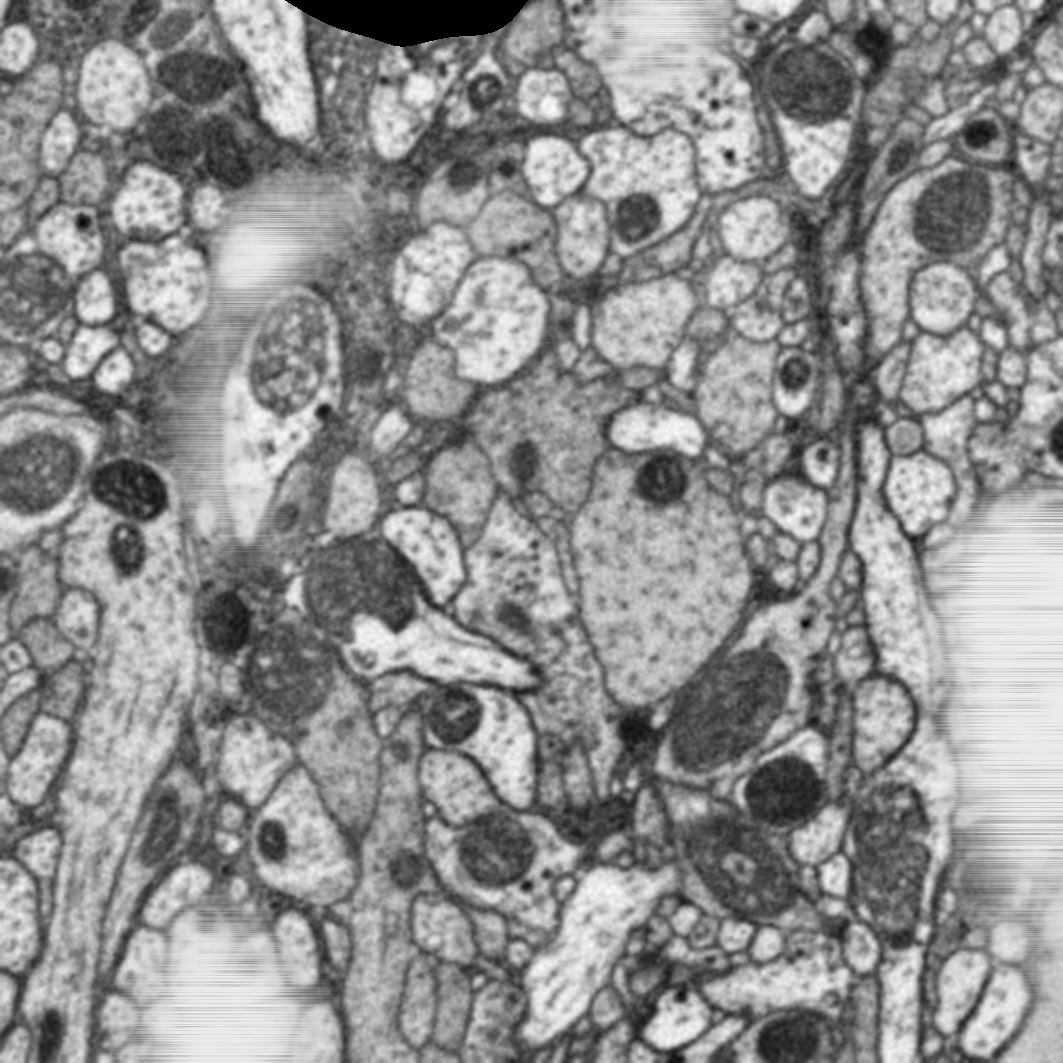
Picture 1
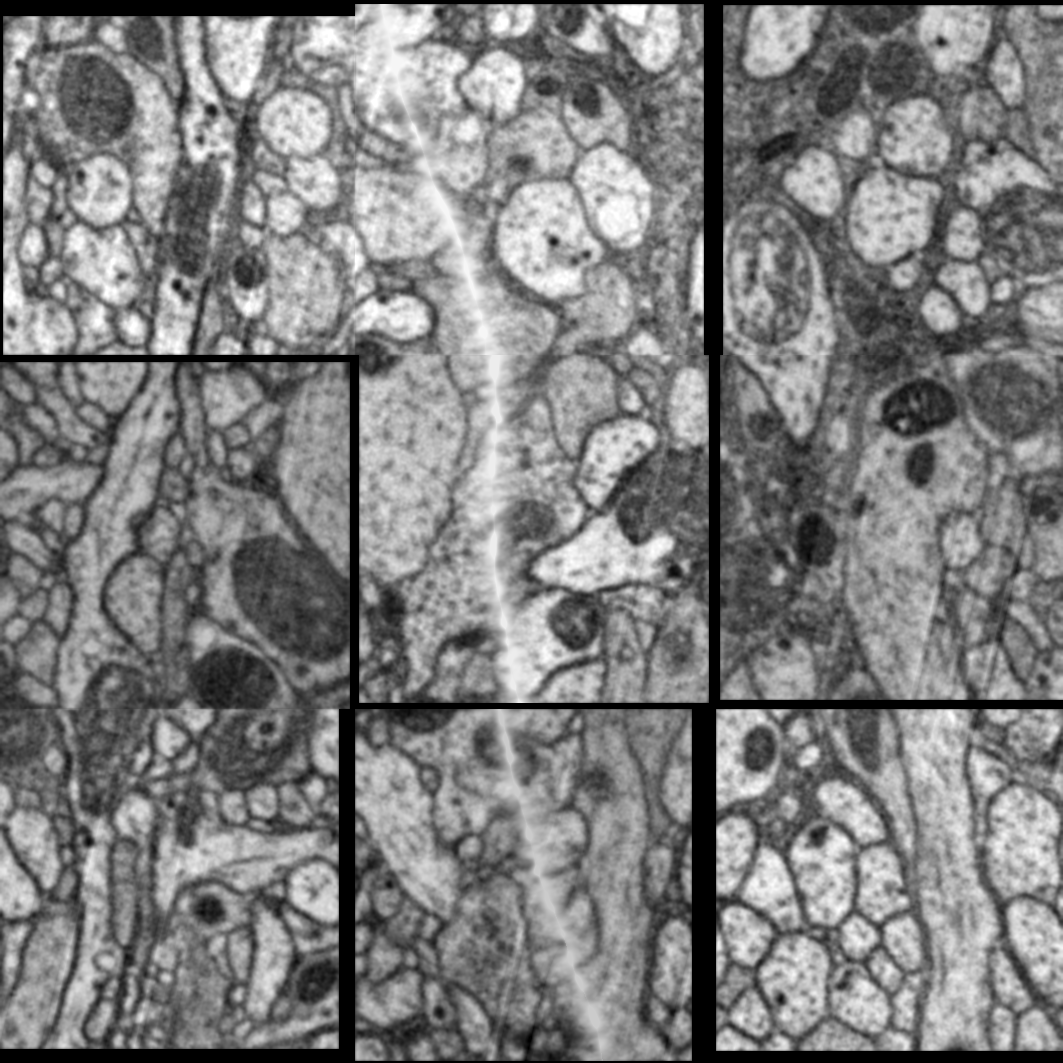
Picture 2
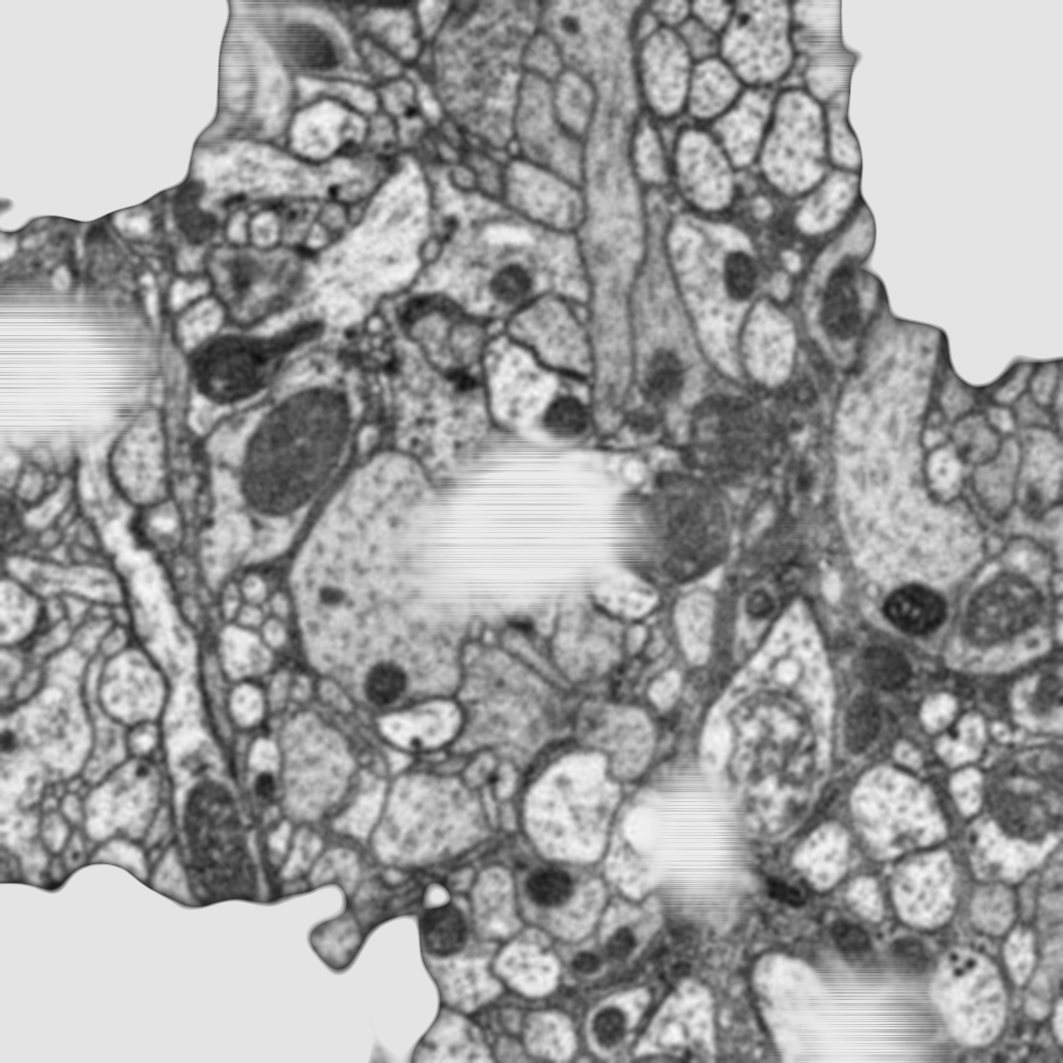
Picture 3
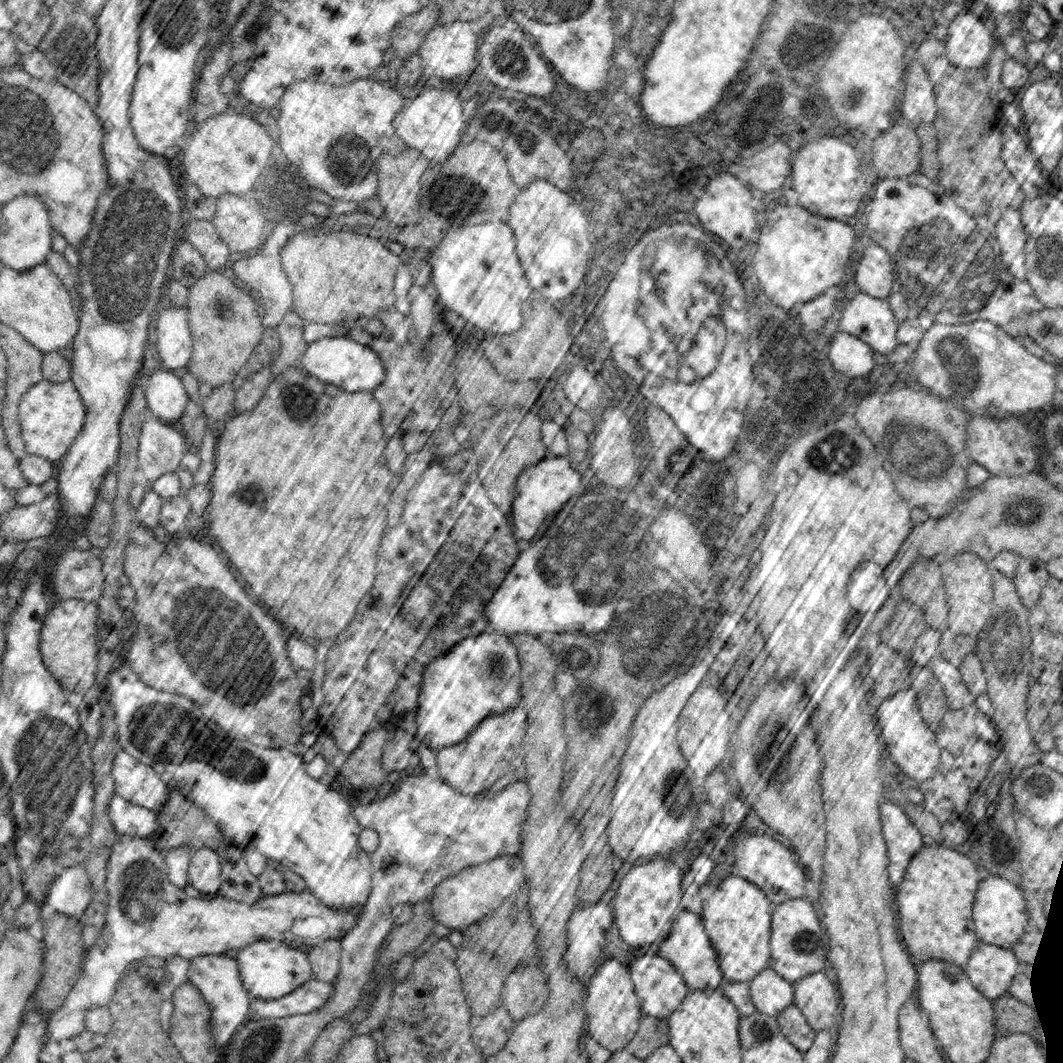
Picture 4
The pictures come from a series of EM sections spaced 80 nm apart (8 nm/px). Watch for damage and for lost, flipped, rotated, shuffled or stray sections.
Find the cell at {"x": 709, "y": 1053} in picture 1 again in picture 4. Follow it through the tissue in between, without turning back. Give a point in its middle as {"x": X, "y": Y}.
{"x": 313, "y": 996}

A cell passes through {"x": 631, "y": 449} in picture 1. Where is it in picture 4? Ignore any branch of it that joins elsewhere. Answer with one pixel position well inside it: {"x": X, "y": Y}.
{"x": 355, "y": 368}

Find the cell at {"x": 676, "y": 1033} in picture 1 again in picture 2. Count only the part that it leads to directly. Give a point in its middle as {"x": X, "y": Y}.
{"x": 315, "y": 889}

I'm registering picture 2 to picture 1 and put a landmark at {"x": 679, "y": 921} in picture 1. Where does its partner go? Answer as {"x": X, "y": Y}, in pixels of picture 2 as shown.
{"x": 318, "y": 790}

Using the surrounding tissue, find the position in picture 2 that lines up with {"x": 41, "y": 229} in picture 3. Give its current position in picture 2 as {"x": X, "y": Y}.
{"x": 40, "y": 816}

